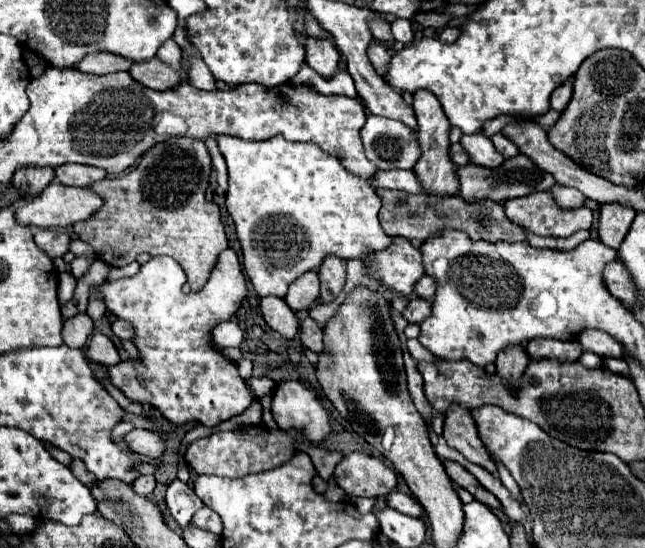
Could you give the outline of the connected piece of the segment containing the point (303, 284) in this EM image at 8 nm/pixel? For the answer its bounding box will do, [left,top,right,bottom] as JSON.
[285,271,319,311]

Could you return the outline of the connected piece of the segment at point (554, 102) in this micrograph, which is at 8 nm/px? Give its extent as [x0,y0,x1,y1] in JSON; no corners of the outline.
[551,83,573,113]

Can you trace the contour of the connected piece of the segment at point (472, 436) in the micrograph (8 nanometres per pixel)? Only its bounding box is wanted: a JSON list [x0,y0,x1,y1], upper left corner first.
[443,407,499,479]

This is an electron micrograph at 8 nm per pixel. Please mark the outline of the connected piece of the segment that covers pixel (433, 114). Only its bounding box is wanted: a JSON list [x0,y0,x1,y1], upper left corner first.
[413,91,457,195]

